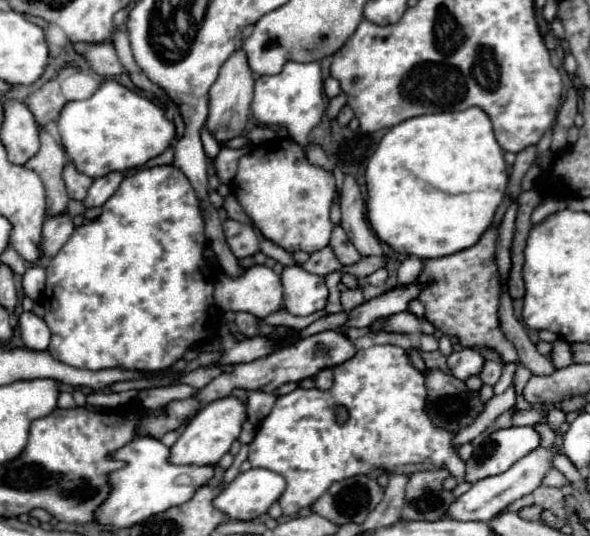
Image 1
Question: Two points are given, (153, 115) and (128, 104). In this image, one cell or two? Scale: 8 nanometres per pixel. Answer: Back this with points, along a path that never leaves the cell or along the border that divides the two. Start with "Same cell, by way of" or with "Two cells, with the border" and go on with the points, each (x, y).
Same cell, by way of (138, 119)

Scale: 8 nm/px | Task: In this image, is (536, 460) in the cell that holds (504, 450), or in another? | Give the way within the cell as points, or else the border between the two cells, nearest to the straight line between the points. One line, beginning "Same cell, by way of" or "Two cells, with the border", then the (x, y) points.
Two cells, with the border (472, 484), (485, 477), (499, 475), (499, 473), (508, 471), (519, 459), (522, 459), (525, 455), (537, 450), (537, 447), (541, 446)

